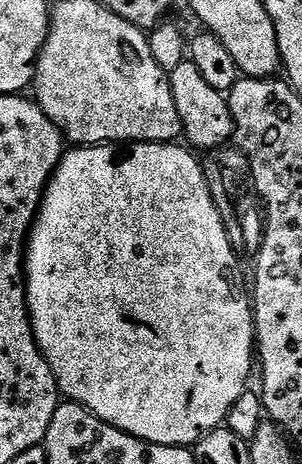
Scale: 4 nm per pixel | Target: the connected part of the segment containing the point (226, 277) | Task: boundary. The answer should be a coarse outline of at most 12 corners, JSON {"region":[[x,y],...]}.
{"region":[[186,145],[68,149],[27,239],[60,395],[140,443],[257,358]]}

